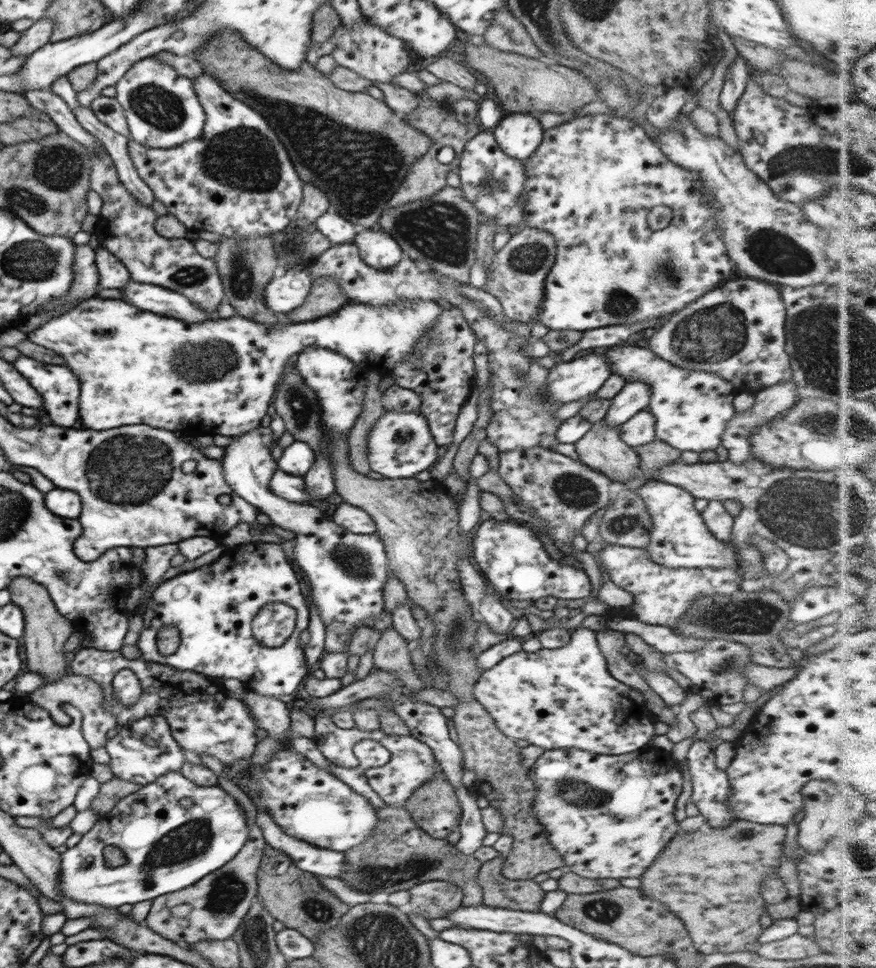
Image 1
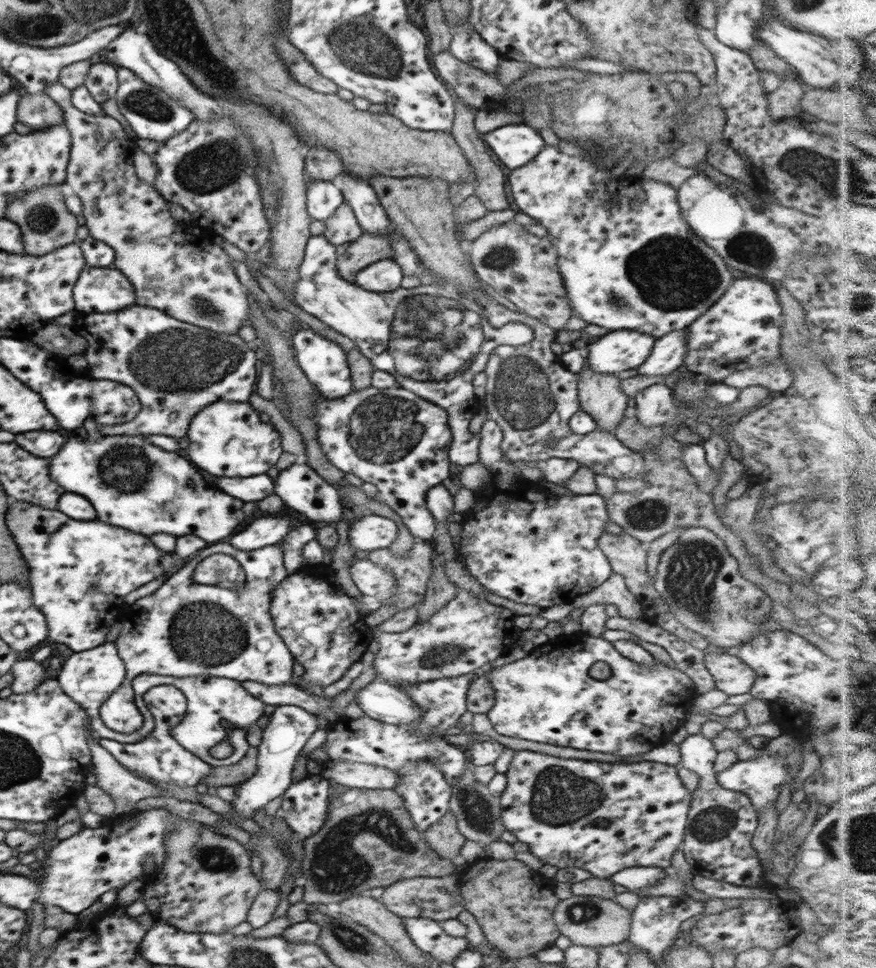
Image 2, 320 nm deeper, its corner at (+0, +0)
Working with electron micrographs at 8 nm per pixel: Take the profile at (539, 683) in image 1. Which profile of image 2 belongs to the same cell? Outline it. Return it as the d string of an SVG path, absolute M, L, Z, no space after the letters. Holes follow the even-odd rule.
M583 632L563 633L558 640L536 647L528 657L495 668L489 674L489 681L490 688L495 690L495 703L487 716L498 734L556 746L571 746L576 750L633 756L635 759L666 743L677 729L687 724L697 695L692 679L676 667L658 660L650 666L634 662L618 653L608 640ZM598 662L609 666L610 678L597 680L589 675L590 668Z

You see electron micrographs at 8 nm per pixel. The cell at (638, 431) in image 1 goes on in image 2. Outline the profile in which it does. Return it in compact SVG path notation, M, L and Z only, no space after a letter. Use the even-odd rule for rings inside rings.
M669 383L644 386L635 394L635 410L630 412L638 418L640 424L648 428L672 422L678 407L674 405L670 390Z

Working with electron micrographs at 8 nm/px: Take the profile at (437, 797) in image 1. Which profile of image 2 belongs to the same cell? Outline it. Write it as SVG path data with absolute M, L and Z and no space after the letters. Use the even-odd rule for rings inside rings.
M447 812L438 822L429 826L423 835L429 847L442 858L460 859L459 852L465 836L458 830L456 817L451 812Z

